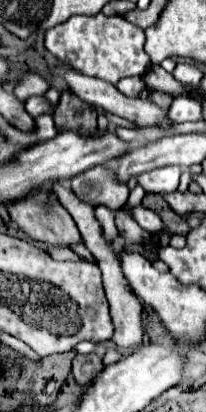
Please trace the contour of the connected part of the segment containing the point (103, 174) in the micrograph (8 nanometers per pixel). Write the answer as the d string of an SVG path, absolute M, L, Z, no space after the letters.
M95 166L75 178L71 178L73 192L89 202L89 204L103 204L111 210L119 210L129 196L129 188L115 176L115 170L105 166Z

